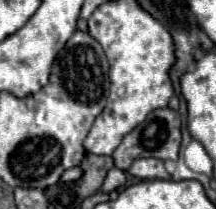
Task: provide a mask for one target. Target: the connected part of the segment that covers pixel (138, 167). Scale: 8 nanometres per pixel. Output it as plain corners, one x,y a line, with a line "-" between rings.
159,159
133,161
133,165
129,167
129,173
139,179
171,179
163,161
159,161

